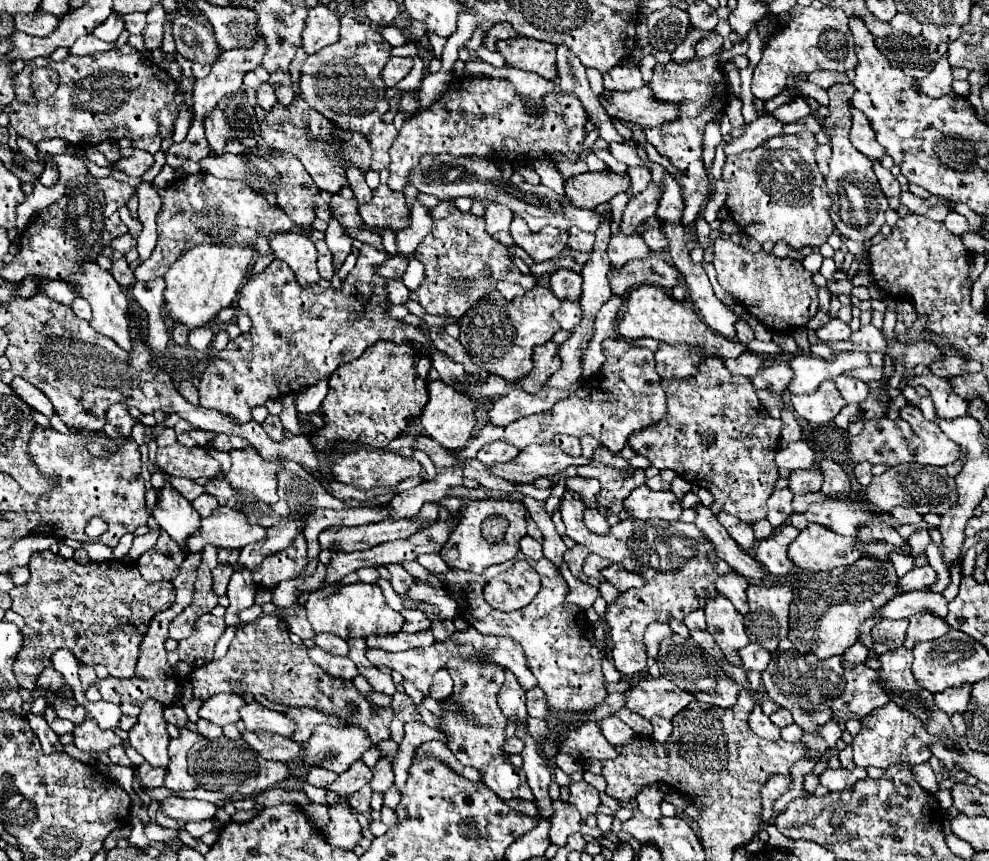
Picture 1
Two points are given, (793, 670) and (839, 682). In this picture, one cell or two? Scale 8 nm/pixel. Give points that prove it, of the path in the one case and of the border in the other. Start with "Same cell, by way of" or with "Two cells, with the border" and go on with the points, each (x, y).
Same cell, by way of (793, 680)

